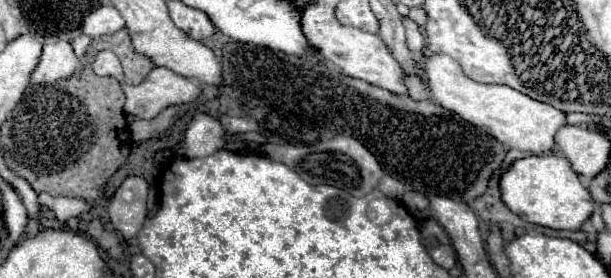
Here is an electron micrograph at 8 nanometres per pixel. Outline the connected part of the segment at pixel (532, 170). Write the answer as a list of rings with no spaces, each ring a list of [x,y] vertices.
[[[539,154],[515,160],[499,178],[503,204],[521,220],[553,230],[579,230],[589,220],[595,204],[585,186],[581,186],[571,164],[561,154]]]

